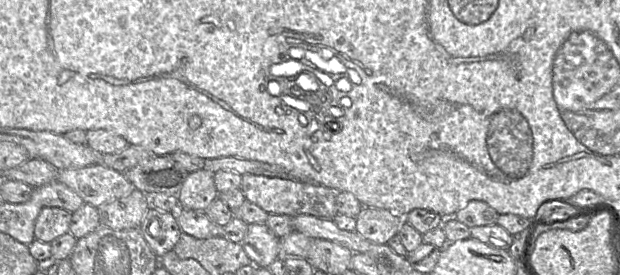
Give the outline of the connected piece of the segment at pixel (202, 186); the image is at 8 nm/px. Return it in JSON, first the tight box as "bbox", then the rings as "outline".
{"bbox":[177,169,218,211],"outline":[[[207,169],[189,173],[177,194],[180,208],[204,211],[218,197],[213,175]]]}

